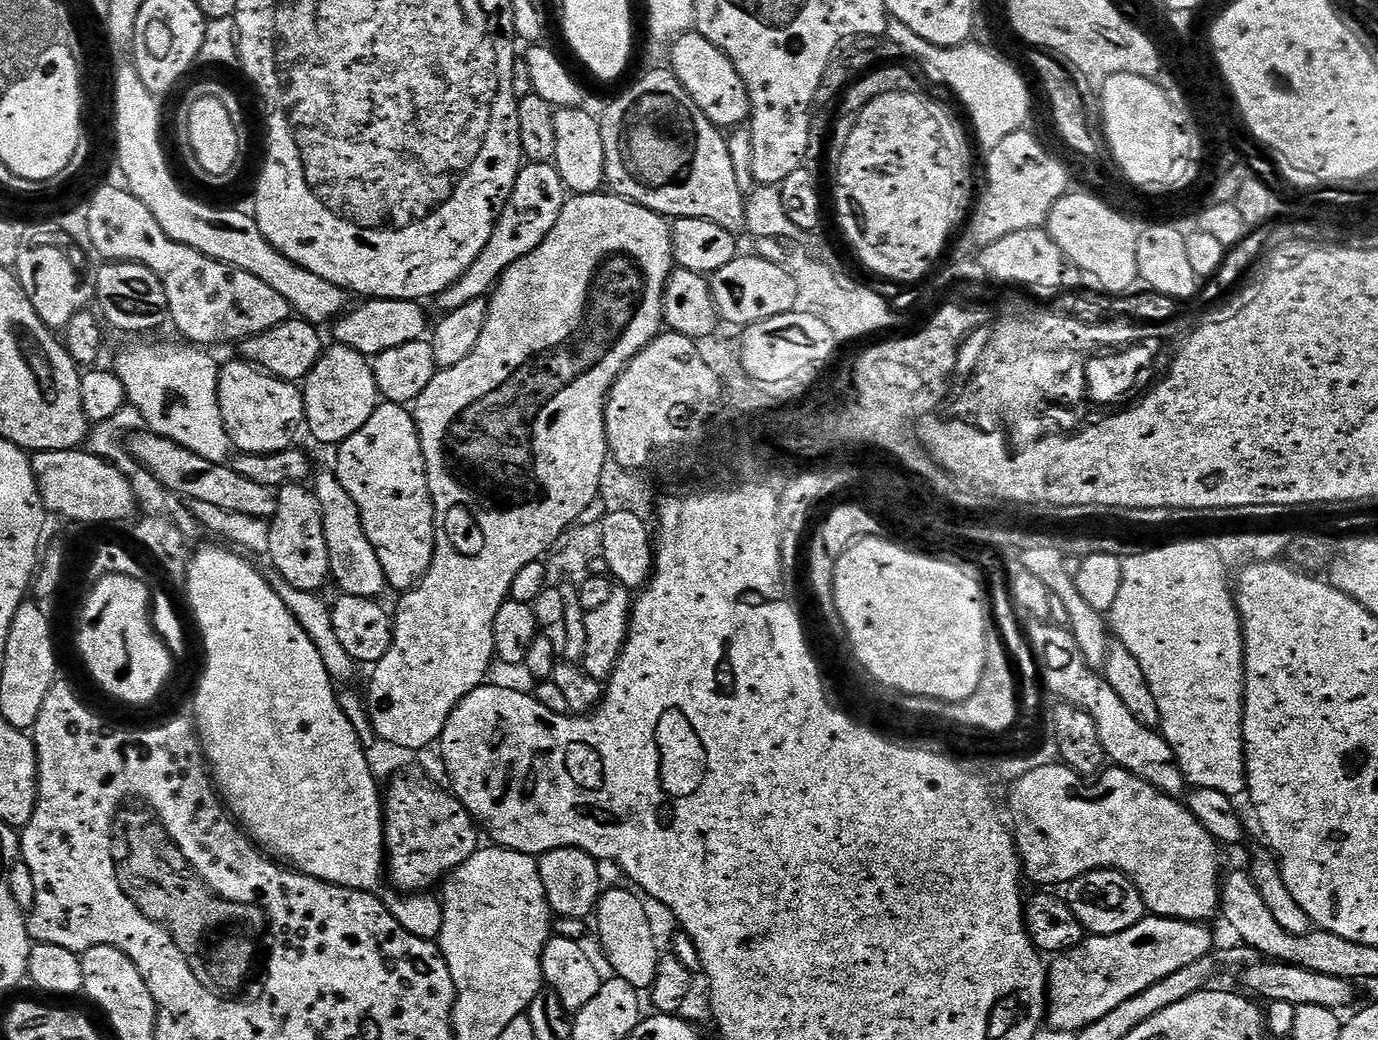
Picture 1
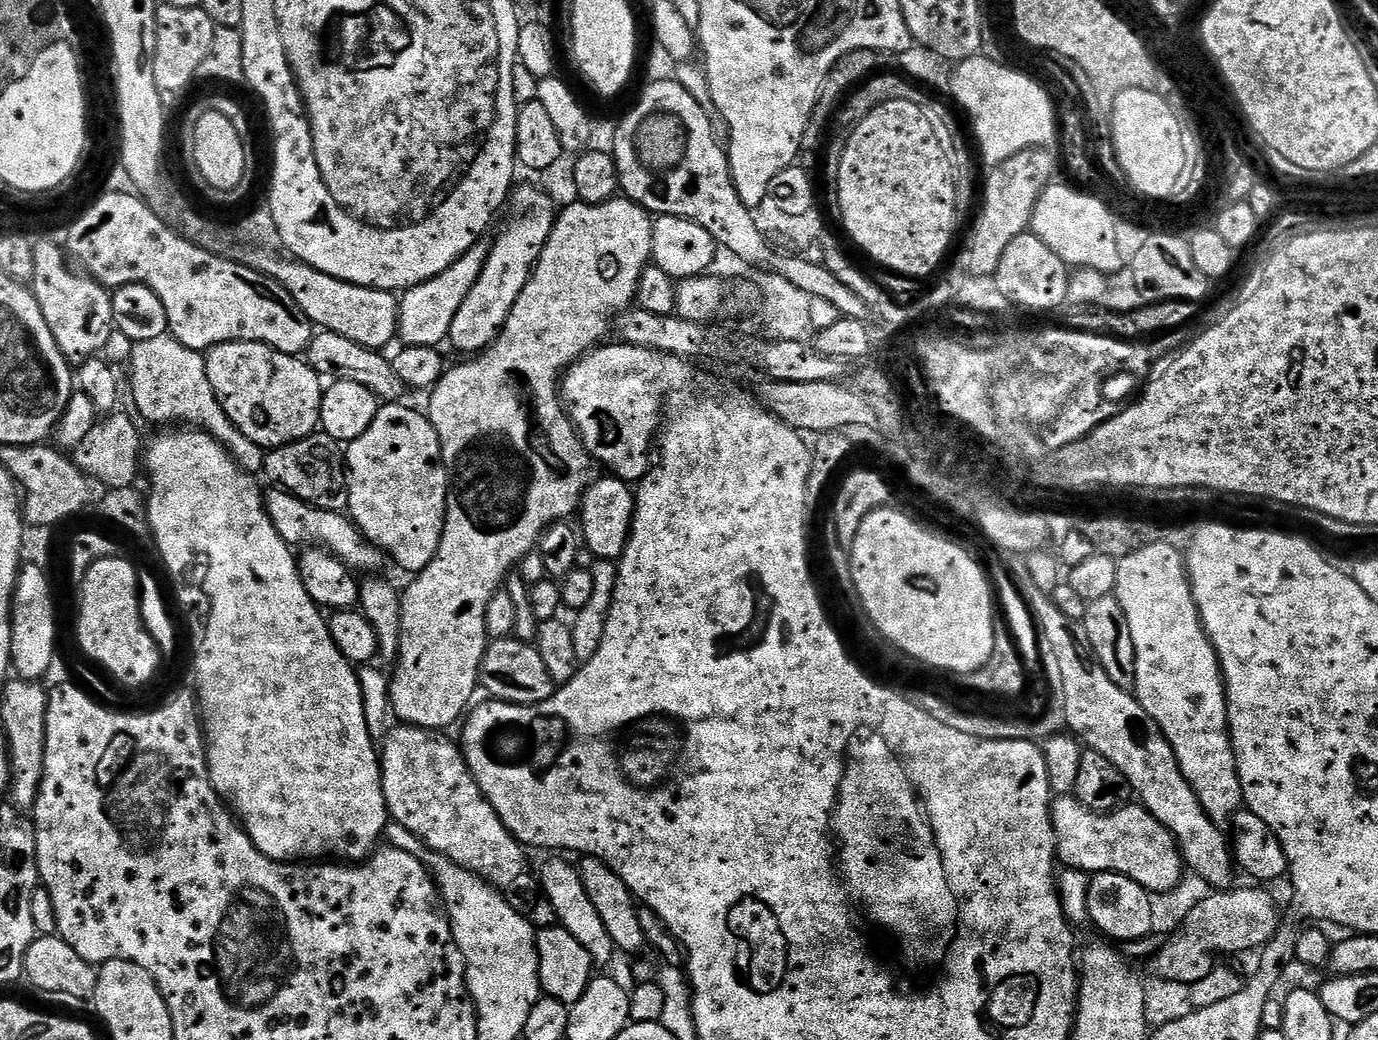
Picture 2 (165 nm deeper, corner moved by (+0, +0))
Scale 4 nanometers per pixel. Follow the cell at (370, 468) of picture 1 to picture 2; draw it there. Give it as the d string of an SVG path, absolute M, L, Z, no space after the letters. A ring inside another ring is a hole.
M388 402L380 407L374 422L358 439L346 448L346 471L348 473L347 515L360 529L370 544L379 548L400 568L409 574L420 572L438 554L438 546L444 533L444 519L448 509L450 485L444 459L440 457L440 443L434 426L423 411L415 412L404 402Z

